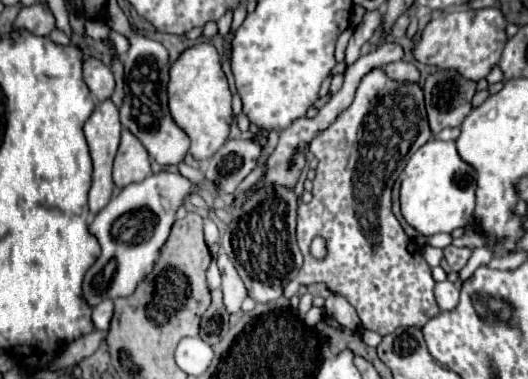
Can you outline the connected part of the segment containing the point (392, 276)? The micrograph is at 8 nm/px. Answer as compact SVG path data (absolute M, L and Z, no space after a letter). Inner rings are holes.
M381 68L369 72L361 80L353 104L311 142L311 152L319 160L317 176L311 190L313 200L309 204L297 206L297 242L303 252L305 264L299 276L285 286L287 298L295 296L301 284L309 286L315 282L323 282L331 292L347 298L347 302L357 310L363 328L373 330L381 336L387 336L401 326L423 328L427 320L441 312L433 296L435 280L431 276L431 268L423 260L421 248L403 232L401 224L391 212L391 188L397 176L407 166L411 154L421 148L429 138L431 130L427 124L423 90L419 88L419 84L401 84L389 80L389 76L385 76ZM315 236L321 236L325 240L327 254L321 260L309 252L311 240Z

